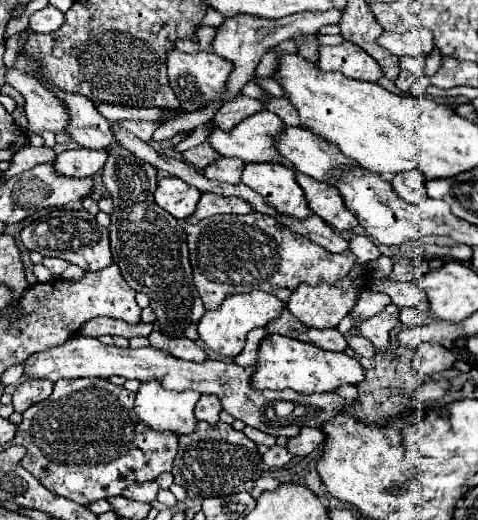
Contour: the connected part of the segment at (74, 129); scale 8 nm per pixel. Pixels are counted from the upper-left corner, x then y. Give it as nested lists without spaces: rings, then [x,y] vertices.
[[[56,90],[56,96],[70,108],[72,122],[68,126],[68,136],[84,148],[108,152],[108,160],[102,168],[102,182],[114,200],[114,210],[110,214],[112,222],[108,226],[114,262],[120,266],[126,282],[136,292],[144,292],[152,300],[150,308],[156,312],[160,332],[170,338],[184,336],[184,330],[198,322],[206,310],[192,282],[188,244],[182,224],[154,202],[158,170],[122,148],[114,138],[110,122],[96,112],[92,100],[62,90]]]

